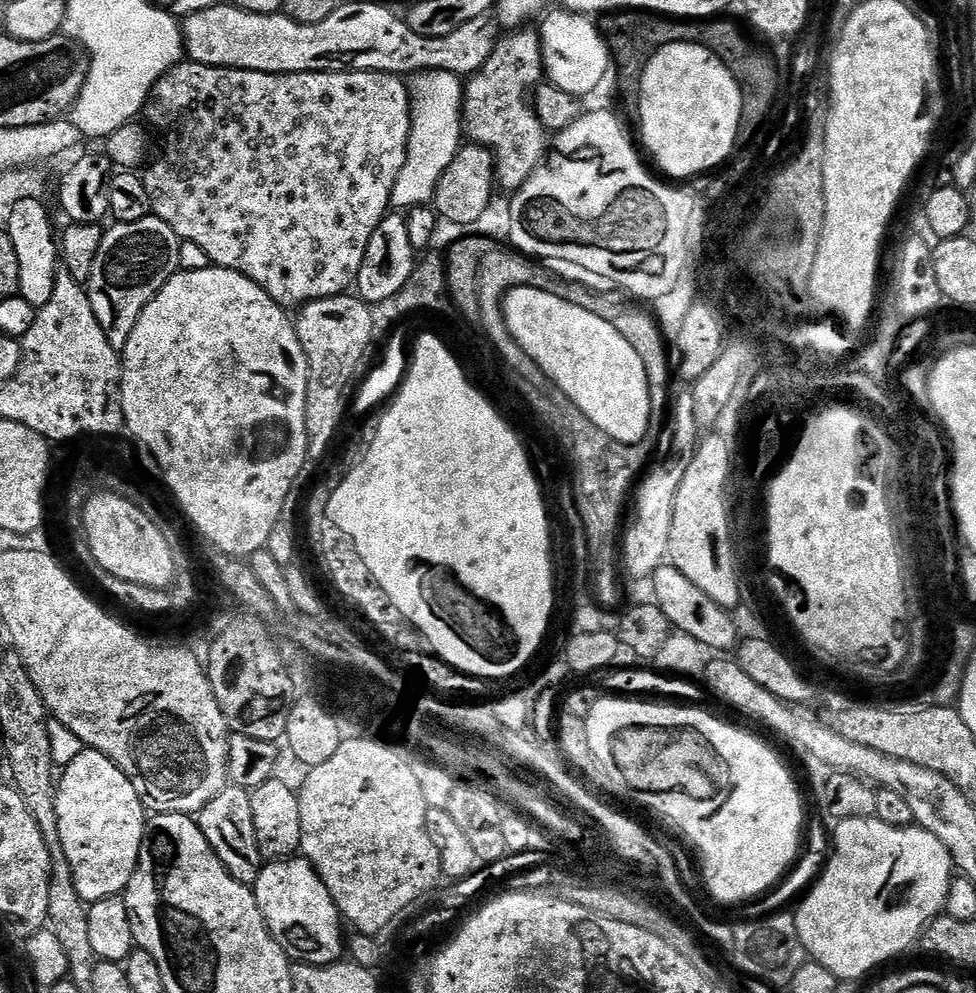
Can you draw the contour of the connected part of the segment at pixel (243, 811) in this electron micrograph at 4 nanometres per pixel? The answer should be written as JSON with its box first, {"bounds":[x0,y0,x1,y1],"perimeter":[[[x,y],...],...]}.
{"bounds":[194,786,262,885],"perimeter":[[[235,786],[221,788],[213,800],[206,802],[206,806],[195,813],[194,819],[228,873],[238,882],[255,885],[262,867],[262,857],[254,830],[254,812],[249,789]]]}

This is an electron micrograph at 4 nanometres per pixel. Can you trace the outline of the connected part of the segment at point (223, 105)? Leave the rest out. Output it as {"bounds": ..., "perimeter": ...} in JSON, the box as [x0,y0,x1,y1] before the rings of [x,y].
{"bounds":[142,62,412,310],"perimeter":[[[181,62],[152,87],[142,116],[164,131],[164,153],[142,172],[152,215],[166,222],[180,240],[202,246],[215,267],[229,268],[250,278],[285,310],[299,309],[312,300],[343,296],[355,285],[362,258],[366,258],[366,246],[370,246],[374,230],[389,215],[388,203],[396,183],[401,183],[402,166],[408,153],[412,101],[409,85],[401,77],[391,72],[255,72]]]}

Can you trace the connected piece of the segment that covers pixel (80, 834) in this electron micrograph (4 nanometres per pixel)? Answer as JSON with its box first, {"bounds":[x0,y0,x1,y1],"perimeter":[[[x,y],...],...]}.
{"bounds":[54,750,146,906],"perimeter":[[[85,750],[64,766],[60,773],[54,788],[56,829],[72,871],[72,882],[76,892],[88,906],[111,896],[120,896],[127,888],[140,857],[146,823],[144,804],[138,798],[134,786],[130,786],[126,774],[122,774],[120,767],[101,752]]]}

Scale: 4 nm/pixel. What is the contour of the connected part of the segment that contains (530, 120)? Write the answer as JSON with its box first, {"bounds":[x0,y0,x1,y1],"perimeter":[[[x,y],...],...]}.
{"bounds":[462,26,550,194],"perimeter":[[[525,26],[509,31],[496,41],[496,49],[486,58],[484,65],[477,72],[467,77],[462,88],[462,128],[467,139],[474,144],[491,150],[496,158],[496,183],[508,194],[515,193],[530,178],[530,174],[539,166],[550,148],[550,136],[540,121],[540,113],[528,101],[528,95],[545,79],[544,47],[540,33],[535,27]]]}

